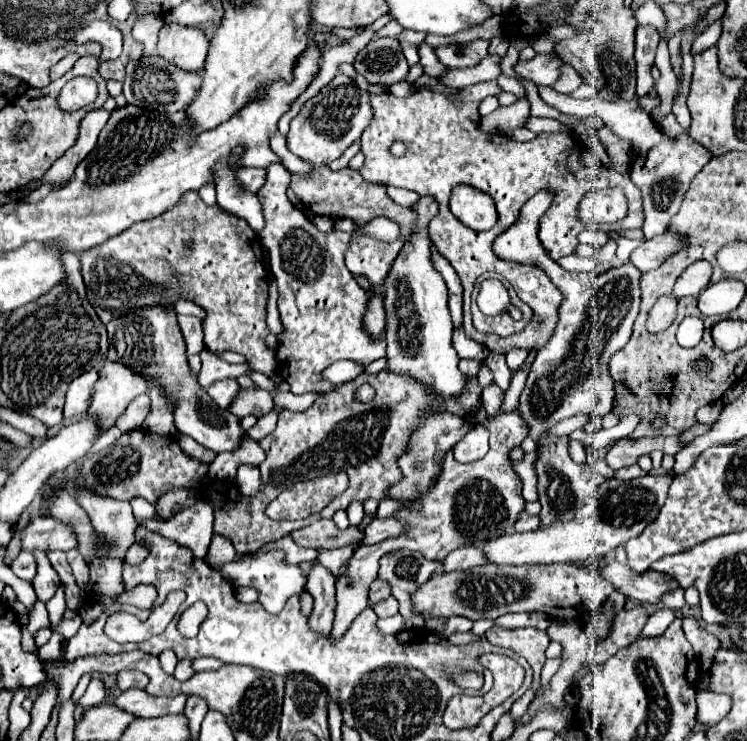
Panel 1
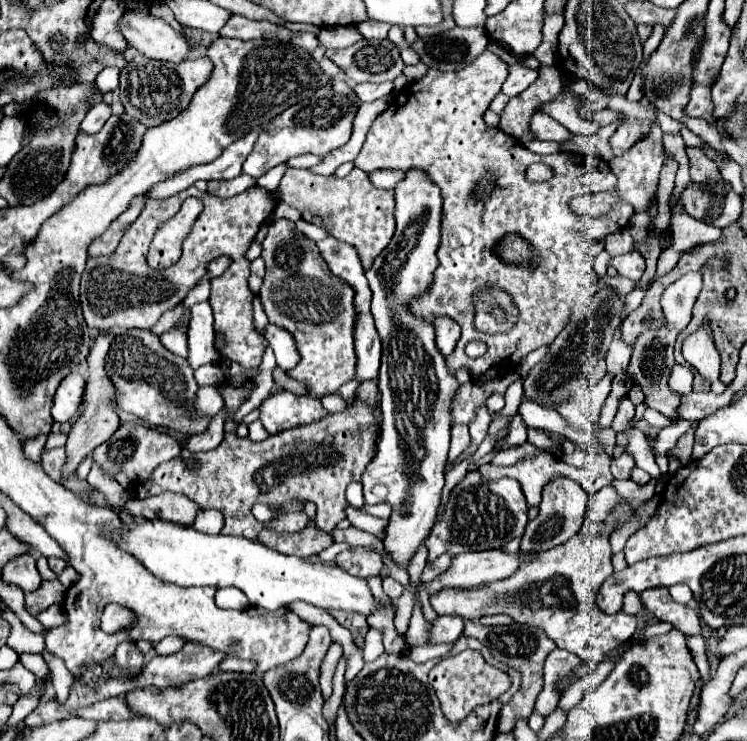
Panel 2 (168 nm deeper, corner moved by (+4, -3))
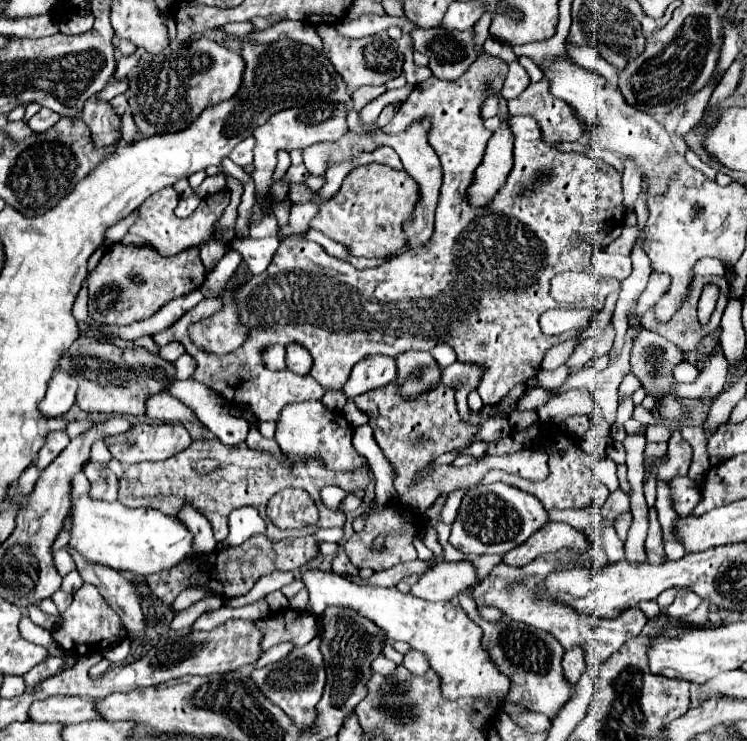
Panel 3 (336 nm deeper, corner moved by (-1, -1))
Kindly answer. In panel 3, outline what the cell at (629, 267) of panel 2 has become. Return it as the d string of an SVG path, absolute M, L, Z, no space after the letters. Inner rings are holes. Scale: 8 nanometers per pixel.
M597 253L593 257L593 267L597 273L603 275L611 275L619 281L623 281L625 277L631 275L633 271L633 263L627 255L607 255L607 253Z

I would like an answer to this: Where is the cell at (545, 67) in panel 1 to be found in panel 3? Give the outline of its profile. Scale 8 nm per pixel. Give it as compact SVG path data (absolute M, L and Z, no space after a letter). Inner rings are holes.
M513 61L509 65L509 75L507 75L505 83L503 83L501 95L505 99L515 99L515 97L519 97L529 87L529 83L531 83L531 79L529 79L527 71L517 61Z

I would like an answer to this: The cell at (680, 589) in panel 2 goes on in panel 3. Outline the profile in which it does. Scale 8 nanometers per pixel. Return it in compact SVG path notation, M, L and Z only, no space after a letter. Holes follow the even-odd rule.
M671 587L671 589L663 591L663 593L657 597L659 607L661 607L661 609L665 609L667 605L671 605L671 603L673 603L673 599L677 597L677 593L679 593L679 591L683 591L683 587Z

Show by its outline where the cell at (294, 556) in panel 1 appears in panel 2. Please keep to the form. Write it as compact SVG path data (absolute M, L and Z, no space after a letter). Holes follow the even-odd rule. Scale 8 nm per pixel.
M332 543L328 549L324 549L318 557L320 557L320 561L332 561L340 551L344 551L344 549L348 549L350 545L348 543Z

